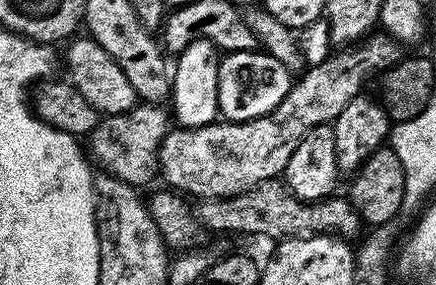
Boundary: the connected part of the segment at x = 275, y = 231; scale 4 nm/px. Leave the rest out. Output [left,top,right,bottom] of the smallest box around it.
[195,178,361,242]

